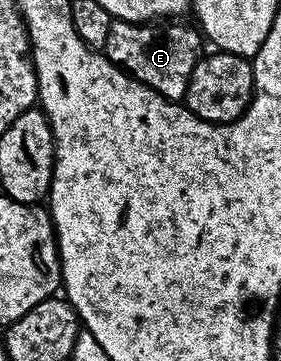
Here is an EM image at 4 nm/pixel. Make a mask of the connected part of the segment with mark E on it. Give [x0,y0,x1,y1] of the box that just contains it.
[106,19,204,102]

